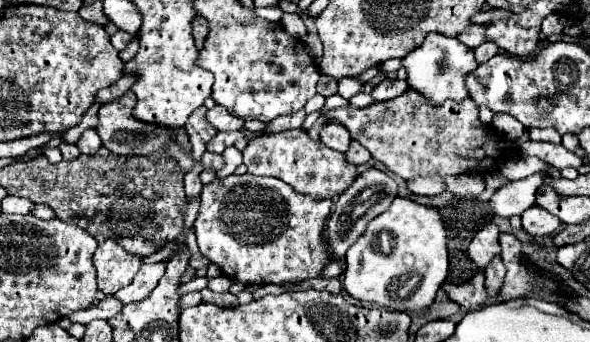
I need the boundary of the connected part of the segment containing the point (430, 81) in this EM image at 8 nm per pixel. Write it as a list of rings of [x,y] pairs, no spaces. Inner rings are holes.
[[[429,33],[423,45],[403,59],[403,67],[407,69],[409,87],[421,91],[425,97],[433,99],[433,103],[443,103],[445,99],[461,101],[469,95],[465,87],[465,75],[477,67],[477,61],[473,57],[473,51],[459,39],[445,37],[441,33]]]

